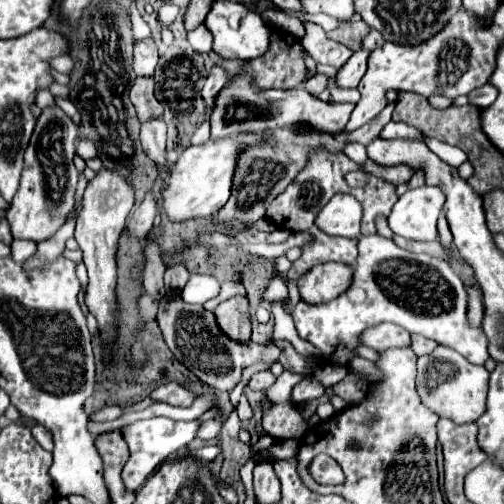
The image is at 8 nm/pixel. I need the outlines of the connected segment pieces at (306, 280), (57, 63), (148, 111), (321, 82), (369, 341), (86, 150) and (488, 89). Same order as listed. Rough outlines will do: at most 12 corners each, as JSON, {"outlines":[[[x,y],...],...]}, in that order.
{"outlines":[[[322,263],[298,279],[308,303],[328,303],[352,285],[346,263]],[[68,55],[50,59],[50,66],[69,75],[74,63]],[[138,77],[130,99],[138,119],[162,117],[154,77]],[[314,75],[304,83],[304,89],[318,95],[326,89],[328,77]],[[394,323],[360,333],[360,343],[376,351],[408,347],[410,333]],[[80,139],[76,151],[84,157],[96,157],[96,147],[90,139]],[[494,85],[472,91],[470,103],[486,109],[496,101],[498,89]]]}

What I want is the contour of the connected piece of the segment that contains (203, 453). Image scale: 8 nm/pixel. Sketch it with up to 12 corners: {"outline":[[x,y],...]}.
{"outline":[[219,445],[188,451],[199,463],[211,461],[219,454]]}

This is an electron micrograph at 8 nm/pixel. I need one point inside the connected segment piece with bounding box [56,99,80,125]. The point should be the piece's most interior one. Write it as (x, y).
(66, 105)

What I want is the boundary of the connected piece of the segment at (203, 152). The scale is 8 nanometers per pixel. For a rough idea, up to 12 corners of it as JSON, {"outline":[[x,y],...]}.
{"outline":[[262,135],[188,147],[164,179],[170,221],[216,215],[238,151]]}

